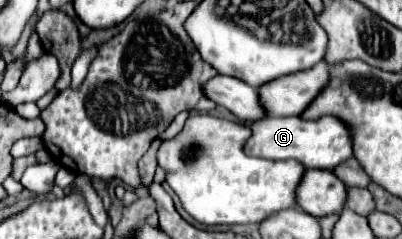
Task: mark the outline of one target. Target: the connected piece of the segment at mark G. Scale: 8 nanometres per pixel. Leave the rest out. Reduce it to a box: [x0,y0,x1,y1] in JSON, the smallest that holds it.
[248,117,354,169]

